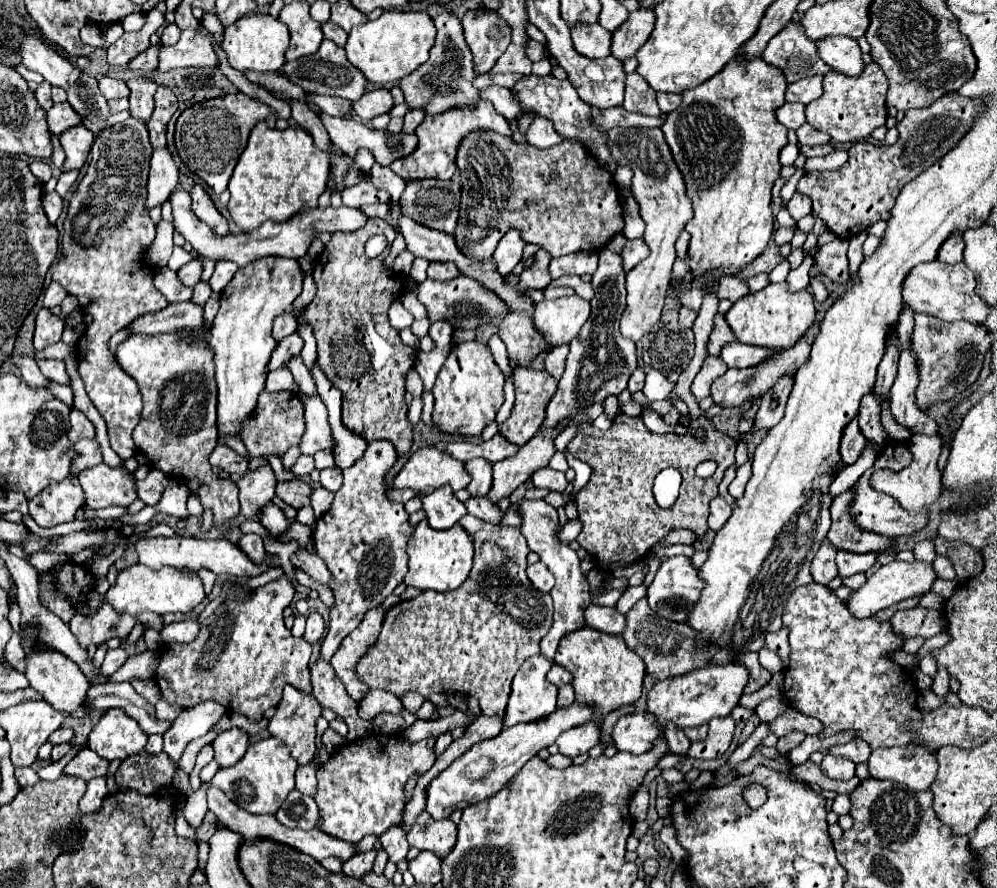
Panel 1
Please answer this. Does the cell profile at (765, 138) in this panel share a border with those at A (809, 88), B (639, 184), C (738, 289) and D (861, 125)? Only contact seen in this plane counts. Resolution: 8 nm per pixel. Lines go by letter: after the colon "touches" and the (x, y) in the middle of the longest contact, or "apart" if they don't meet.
A: touches (784, 92)
B: touches (682, 176)
C: touches (721, 277)
D: apart

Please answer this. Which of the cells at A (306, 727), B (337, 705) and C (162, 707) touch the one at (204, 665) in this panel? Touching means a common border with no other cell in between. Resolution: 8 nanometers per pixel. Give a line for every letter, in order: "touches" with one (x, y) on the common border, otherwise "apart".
A: touches (295, 689)
B: touches (310, 681)
C: touches (172, 703)

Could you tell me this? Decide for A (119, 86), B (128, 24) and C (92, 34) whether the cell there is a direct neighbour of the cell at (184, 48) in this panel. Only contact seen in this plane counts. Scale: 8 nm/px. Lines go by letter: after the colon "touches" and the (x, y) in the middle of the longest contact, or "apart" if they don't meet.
A: apart
B: apart
C: apart

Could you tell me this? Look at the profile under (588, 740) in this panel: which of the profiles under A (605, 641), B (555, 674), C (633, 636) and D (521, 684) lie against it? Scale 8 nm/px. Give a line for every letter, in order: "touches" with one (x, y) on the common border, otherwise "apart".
A: touches (595, 723)
B: apart
C: apart
D: apart

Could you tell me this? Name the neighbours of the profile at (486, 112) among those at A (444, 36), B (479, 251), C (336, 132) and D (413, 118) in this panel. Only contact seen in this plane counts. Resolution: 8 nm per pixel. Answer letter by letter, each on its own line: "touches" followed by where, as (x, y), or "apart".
A: touches (453, 107)
B: touches (471, 131)
C: touches (410, 153)
D: touches (419, 124)

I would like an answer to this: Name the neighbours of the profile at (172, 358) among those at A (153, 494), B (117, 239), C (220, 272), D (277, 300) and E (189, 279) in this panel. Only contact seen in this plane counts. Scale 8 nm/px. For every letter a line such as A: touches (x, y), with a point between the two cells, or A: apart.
A: touches (161, 471)
B: touches (140, 396)
C: apart
D: touches (216, 383)
E: apart

